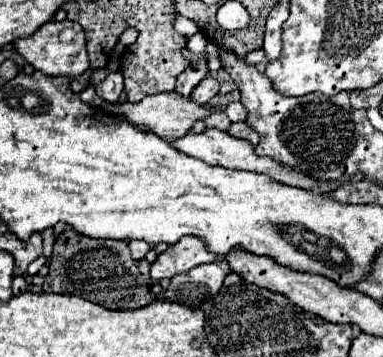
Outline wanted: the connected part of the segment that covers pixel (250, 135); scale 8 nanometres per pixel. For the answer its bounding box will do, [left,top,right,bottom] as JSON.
[227,123,259,145]

